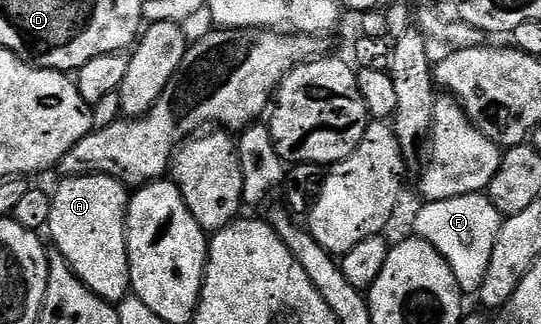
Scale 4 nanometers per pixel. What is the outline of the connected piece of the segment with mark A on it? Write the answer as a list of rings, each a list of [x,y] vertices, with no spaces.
[[[81,174],[79,178],[69,176],[61,179],[58,191],[53,191],[52,216],[48,227],[49,241],[55,242],[57,253],[66,257],[66,262],[74,270],[74,275],[96,296],[111,304],[125,300],[131,293],[130,265],[126,247],[126,213],[130,207],[131,191],[119,178],[107,174]]]

